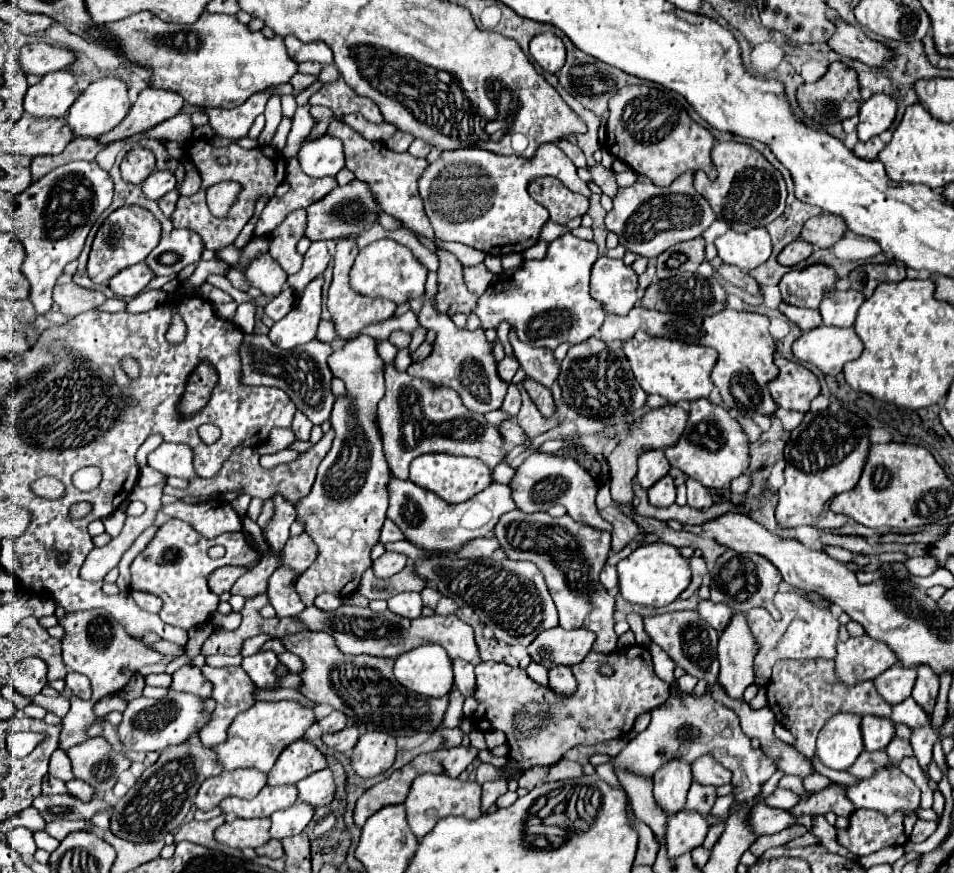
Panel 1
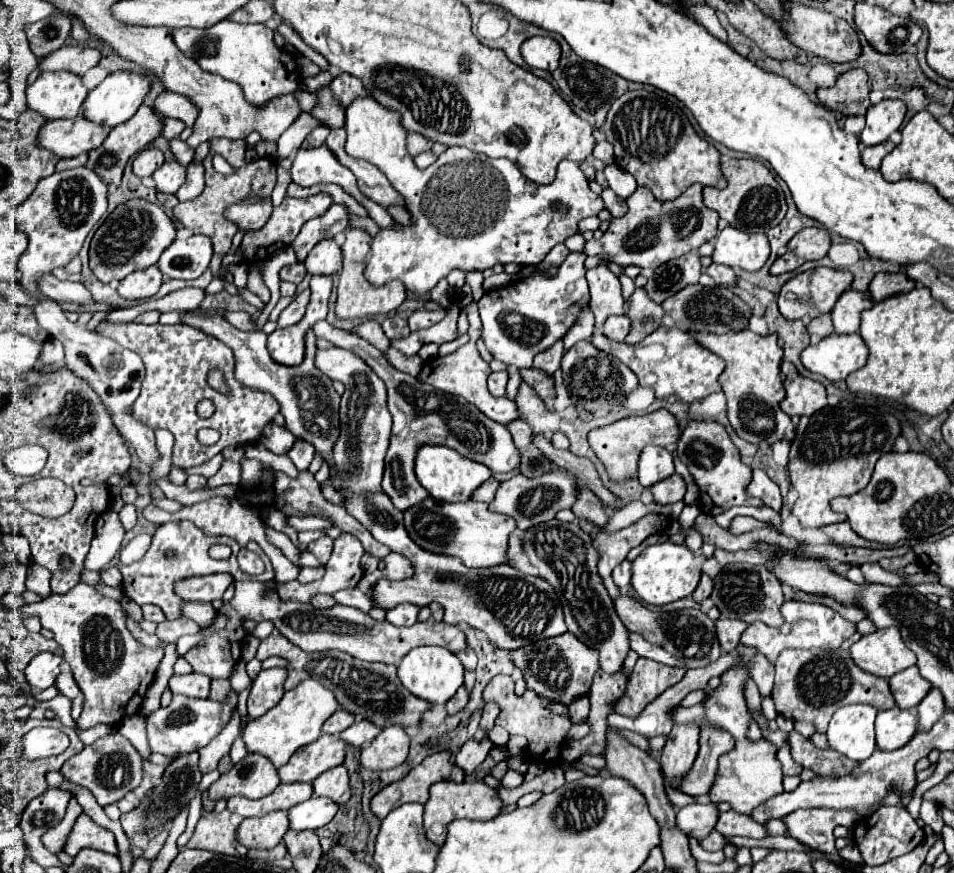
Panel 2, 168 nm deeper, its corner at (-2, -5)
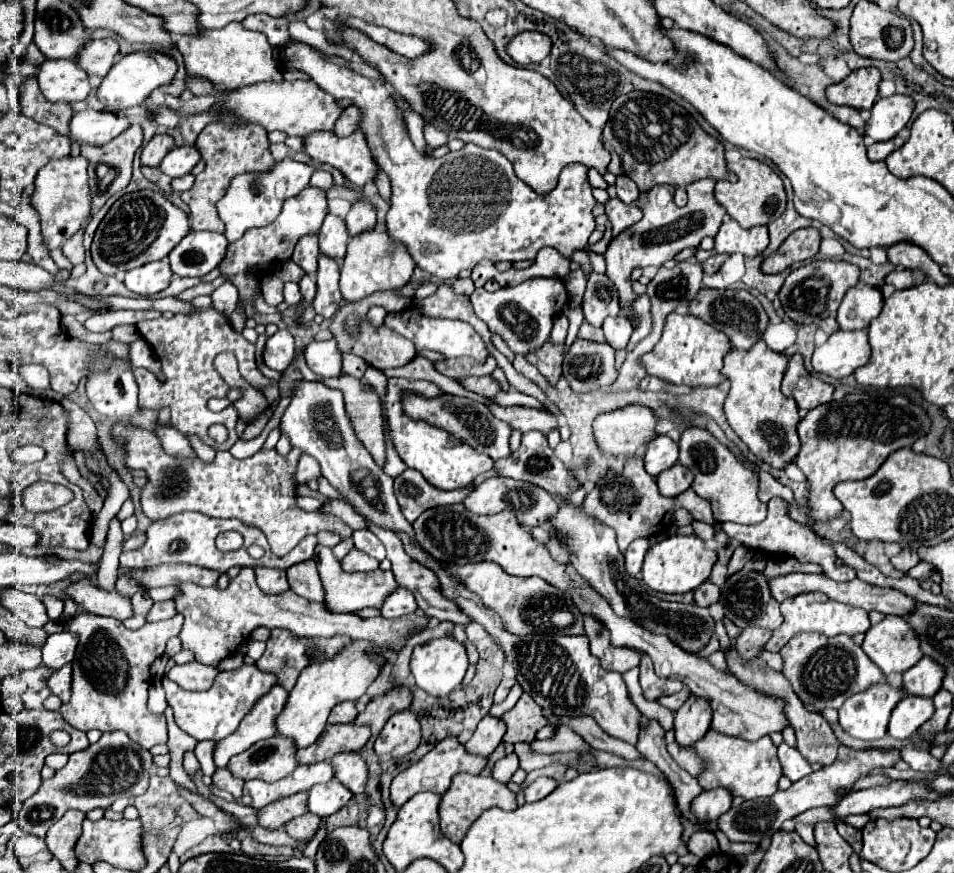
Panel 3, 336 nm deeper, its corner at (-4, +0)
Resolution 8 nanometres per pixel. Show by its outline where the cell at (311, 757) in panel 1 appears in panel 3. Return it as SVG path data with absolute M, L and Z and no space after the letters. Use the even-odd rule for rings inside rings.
M332 724L328 726L328 732L324 732L316 740L316 744L298 750L296 760L300 766L310 766L330 760L340 752L358 752L368 742L368 738L370 738L370 728L366 726Z

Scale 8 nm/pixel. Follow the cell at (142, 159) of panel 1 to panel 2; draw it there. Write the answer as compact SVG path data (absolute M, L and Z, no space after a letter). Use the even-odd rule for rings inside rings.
M148 147L144 151L140 151L132 163L132 169L138 177L148 177L152 175L160 165L164 163L164 155L160 149L154 149L154 147Z

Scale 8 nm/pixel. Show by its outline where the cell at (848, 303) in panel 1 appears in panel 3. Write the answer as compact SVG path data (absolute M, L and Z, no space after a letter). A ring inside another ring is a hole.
M858 284L846 292L838 308L838 324L842 330L864 330L882 310L882 292L874 286Z

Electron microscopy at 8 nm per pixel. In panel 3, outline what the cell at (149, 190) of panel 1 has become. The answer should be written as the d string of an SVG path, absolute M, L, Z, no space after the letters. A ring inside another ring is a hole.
M180 146L166 154L166 158L160 164L160 170L170 178L186 176L192 172L198 160L200 160L200 152L196 150L196 146Z

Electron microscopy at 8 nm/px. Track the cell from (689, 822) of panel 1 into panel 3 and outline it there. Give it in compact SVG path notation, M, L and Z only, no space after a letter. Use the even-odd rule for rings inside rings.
M716 788L716 790L708 790L698 794L692 800L692 814L702 820L702 822L714 822L718 820L732 804L732 796L730 792L726 792L724 788Z

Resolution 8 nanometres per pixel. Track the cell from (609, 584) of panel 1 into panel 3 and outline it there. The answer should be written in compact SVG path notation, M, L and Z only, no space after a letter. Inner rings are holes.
M634 540L628 550L626 550L626 572L630 572L630 576L638 576L642 570L642 560L644 554L648 550L648 540Z

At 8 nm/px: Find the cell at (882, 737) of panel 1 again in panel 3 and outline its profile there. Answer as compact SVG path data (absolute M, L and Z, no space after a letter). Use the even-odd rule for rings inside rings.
M906 696L890 714L888 736L896 740L906 740L934 714L934 704L930 698Z

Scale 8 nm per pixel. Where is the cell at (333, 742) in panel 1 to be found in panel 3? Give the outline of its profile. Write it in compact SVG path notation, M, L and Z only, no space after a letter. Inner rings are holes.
M396 686L396 688L392 688L390 692L374 698L374 700L366 706L366 710L364 710L362 714L358 714L358 718L356 718L352 724L368 726L368 728L372 730L372 734L376 736L376 734L384 728L386 720L388 720L392 714L406 710L406 708L410 706L410 702L412 702L412 692L410 692L408 688Z

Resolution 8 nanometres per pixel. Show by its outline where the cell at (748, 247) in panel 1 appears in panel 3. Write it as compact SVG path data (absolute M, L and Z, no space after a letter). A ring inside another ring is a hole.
M726 218L714 236L714 250L710 250L710 256L714 254L742 254L746 258L756 258L768 248L768 228L766 226L754 226L750 230L744 230L736 220Z

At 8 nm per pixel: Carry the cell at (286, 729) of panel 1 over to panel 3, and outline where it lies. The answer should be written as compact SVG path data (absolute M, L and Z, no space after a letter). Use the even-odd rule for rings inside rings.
M354 640L336 658L306 666L300 672L296 686L292 688L292 692L288 696L288 702L284 704L282 712L276 716L276 734L294 740L296 748L306 748L306 746L314 744L326 728L326 718L328 718L330 710L344 700L360 698L368 690L368 686L376 680L378 664L368 660L368 654L374 650L376 648L372 644Z

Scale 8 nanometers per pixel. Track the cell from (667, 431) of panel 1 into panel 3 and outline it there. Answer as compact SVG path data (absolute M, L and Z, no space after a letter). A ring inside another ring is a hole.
M624 406L614 412L596 416L594 438L600 450L612 456L644 454L656 434L656 414L646 406Z

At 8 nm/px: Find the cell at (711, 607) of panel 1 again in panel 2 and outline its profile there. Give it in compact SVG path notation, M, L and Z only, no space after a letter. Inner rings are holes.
M718 619L716 621L716 635L720 641L722 651L730 653L740 645L740 635L744 633L748 625L744 621L738 619Z

